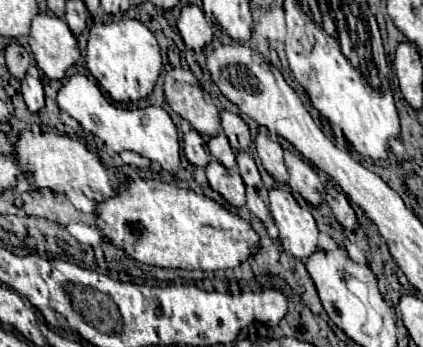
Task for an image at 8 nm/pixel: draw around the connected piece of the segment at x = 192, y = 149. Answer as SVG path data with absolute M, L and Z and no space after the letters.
M195 129L185 133L185 137L183 137L183 151L185 151L185 157L193 165L199 165L199 167L205 167L209 163L209 159L211 159L209 151L205 147L205 139Z

